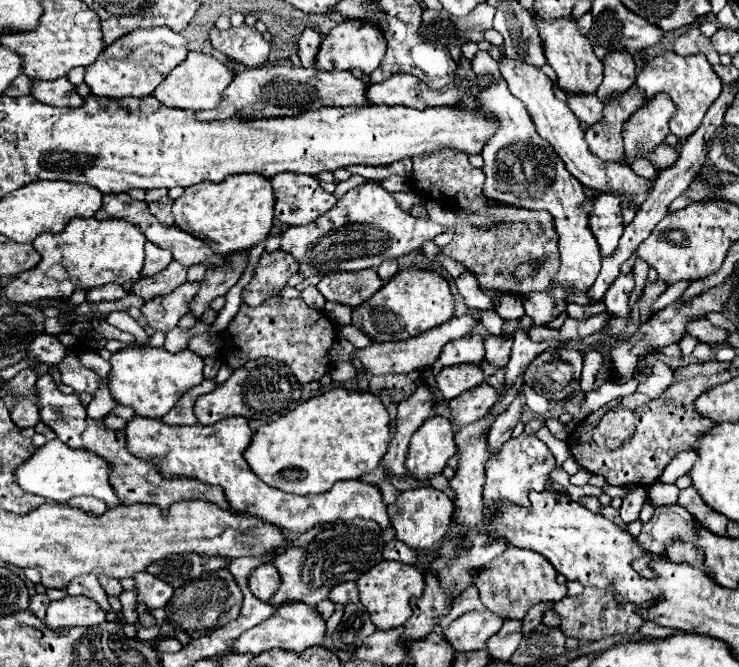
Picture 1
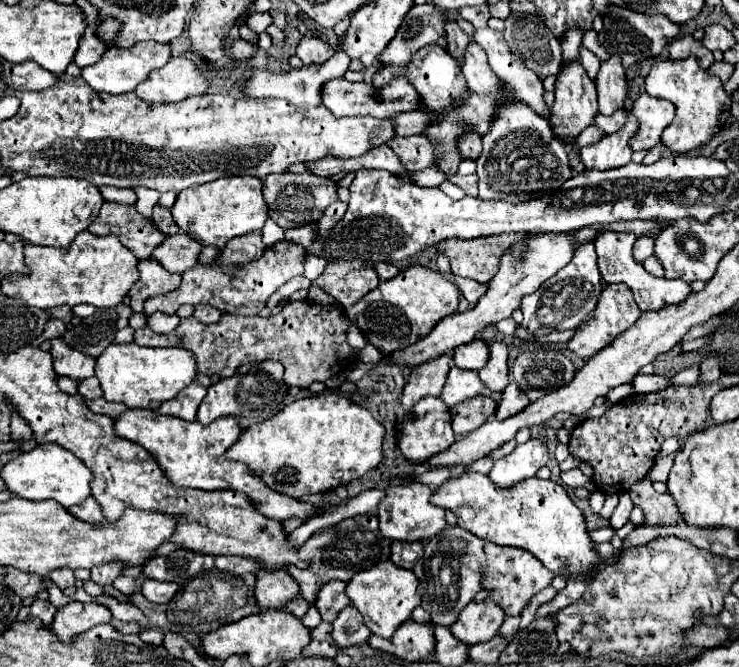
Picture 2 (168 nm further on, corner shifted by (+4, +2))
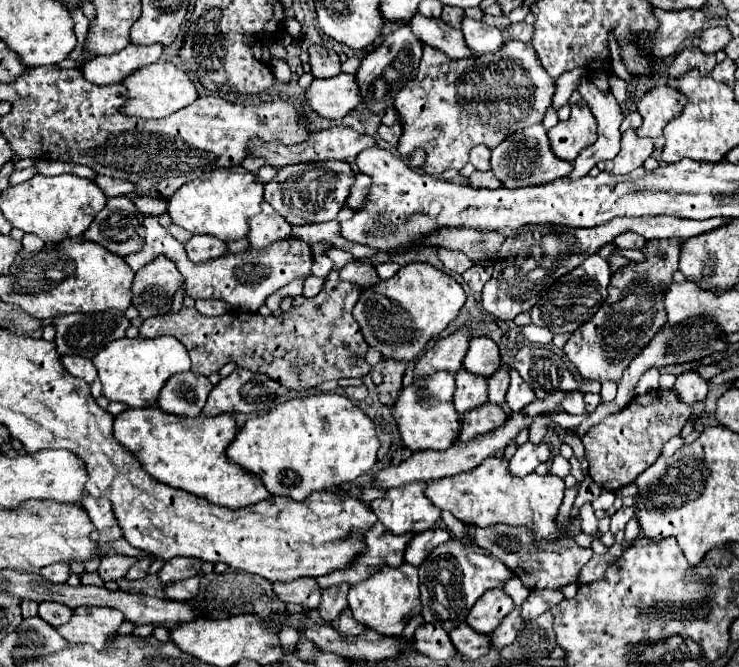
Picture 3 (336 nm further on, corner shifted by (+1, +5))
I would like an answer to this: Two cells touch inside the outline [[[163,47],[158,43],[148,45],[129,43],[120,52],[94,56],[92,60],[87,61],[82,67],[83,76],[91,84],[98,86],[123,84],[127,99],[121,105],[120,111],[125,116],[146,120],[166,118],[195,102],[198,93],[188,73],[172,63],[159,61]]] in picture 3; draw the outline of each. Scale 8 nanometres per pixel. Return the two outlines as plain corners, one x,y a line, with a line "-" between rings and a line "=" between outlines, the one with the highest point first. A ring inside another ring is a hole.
129,43
126,48
111,55
94,56
82,67
83,76
98,86
121,83
131,72
160,60
162,44
=
158,61
135,72
131,72
120,84
126,89
127,99
121,105
120,111
125,116
134,119
166,118
181,108
185,108
197,100
198,93
194,83
180,67
166,61

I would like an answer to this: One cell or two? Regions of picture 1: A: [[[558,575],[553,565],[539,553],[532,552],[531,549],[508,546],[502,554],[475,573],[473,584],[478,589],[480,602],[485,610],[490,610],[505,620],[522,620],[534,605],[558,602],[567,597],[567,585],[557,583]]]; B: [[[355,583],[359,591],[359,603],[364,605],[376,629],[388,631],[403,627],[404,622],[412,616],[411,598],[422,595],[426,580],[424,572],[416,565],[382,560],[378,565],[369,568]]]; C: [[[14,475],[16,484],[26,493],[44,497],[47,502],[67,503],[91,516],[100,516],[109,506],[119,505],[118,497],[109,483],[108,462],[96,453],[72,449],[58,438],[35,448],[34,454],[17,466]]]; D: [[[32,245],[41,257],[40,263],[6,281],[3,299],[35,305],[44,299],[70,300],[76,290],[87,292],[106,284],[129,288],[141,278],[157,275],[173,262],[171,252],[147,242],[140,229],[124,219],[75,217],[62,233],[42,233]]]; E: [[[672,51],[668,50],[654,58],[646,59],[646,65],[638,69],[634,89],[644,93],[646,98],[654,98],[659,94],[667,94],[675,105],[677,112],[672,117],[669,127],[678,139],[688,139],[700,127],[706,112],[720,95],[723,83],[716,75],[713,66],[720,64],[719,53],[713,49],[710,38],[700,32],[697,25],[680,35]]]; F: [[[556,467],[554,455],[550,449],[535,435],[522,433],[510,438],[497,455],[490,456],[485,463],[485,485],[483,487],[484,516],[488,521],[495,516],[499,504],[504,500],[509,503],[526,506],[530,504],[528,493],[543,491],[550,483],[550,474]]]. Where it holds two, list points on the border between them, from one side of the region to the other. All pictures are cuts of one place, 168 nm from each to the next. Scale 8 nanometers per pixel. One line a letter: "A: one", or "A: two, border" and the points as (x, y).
A: one
B: one
C: two, border (66, 502), (74, 496), (86, 495), (100, 498), (108, 506)
D: two, border (146, 241), (143, 247), (144, 259), (140, 272), (141, 277)
E: two, border (672, 50), (684, 56), (700, 53), (712, 66)
F: one

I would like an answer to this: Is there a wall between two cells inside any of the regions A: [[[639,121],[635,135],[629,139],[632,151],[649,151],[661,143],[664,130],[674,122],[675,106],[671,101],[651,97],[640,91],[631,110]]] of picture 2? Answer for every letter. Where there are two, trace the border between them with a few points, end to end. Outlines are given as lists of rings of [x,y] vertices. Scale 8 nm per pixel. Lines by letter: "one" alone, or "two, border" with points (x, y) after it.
A: one

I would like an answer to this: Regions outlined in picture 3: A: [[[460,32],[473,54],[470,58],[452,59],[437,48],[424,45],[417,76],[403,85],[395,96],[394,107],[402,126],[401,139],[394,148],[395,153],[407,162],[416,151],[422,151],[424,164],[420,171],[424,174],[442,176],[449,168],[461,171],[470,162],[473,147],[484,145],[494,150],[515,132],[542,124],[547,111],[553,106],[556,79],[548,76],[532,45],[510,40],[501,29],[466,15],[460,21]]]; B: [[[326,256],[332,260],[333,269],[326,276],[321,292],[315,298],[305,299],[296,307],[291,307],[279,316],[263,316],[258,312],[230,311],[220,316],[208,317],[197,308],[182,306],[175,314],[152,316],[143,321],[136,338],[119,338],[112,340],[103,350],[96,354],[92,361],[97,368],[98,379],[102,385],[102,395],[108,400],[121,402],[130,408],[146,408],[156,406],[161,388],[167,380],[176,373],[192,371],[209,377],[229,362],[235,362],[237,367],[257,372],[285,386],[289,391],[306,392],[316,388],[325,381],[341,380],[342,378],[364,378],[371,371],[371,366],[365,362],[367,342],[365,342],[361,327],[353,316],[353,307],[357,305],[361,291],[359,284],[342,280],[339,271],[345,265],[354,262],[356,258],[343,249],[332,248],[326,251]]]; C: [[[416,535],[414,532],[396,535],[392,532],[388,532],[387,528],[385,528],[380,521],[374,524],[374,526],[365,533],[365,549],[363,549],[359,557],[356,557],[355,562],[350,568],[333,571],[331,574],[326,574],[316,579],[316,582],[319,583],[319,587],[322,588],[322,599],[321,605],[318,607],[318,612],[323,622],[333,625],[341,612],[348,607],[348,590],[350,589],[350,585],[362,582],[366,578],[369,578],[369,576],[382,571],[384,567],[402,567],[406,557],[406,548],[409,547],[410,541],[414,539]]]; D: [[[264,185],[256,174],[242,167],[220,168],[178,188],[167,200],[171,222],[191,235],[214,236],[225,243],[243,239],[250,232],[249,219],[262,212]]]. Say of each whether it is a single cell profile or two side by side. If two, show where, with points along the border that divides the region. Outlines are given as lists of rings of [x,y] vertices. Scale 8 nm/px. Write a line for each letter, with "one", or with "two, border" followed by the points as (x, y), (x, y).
A: two, border (507, 38), (495, 52), (473, 54)
B: two, border (138, 336), (173, 335), (187, 350), (190, 370)
C: two, border (350, 584), (342, 582), (322, 589)
D: one

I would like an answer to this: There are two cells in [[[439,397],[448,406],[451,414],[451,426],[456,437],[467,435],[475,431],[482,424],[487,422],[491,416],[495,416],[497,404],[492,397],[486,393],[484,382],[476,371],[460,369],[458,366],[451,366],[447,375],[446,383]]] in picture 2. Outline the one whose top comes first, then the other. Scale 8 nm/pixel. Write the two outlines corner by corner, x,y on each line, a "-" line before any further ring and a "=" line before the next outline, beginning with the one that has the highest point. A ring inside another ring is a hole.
453,365
439,397
448,408
451,408
461,401
472,399
472,397
477,397
483,393
486,393
486,388
476,371
460,369
=
488,393
466,399
449,408
451,426
456,437
467,435
495,416
497,404

